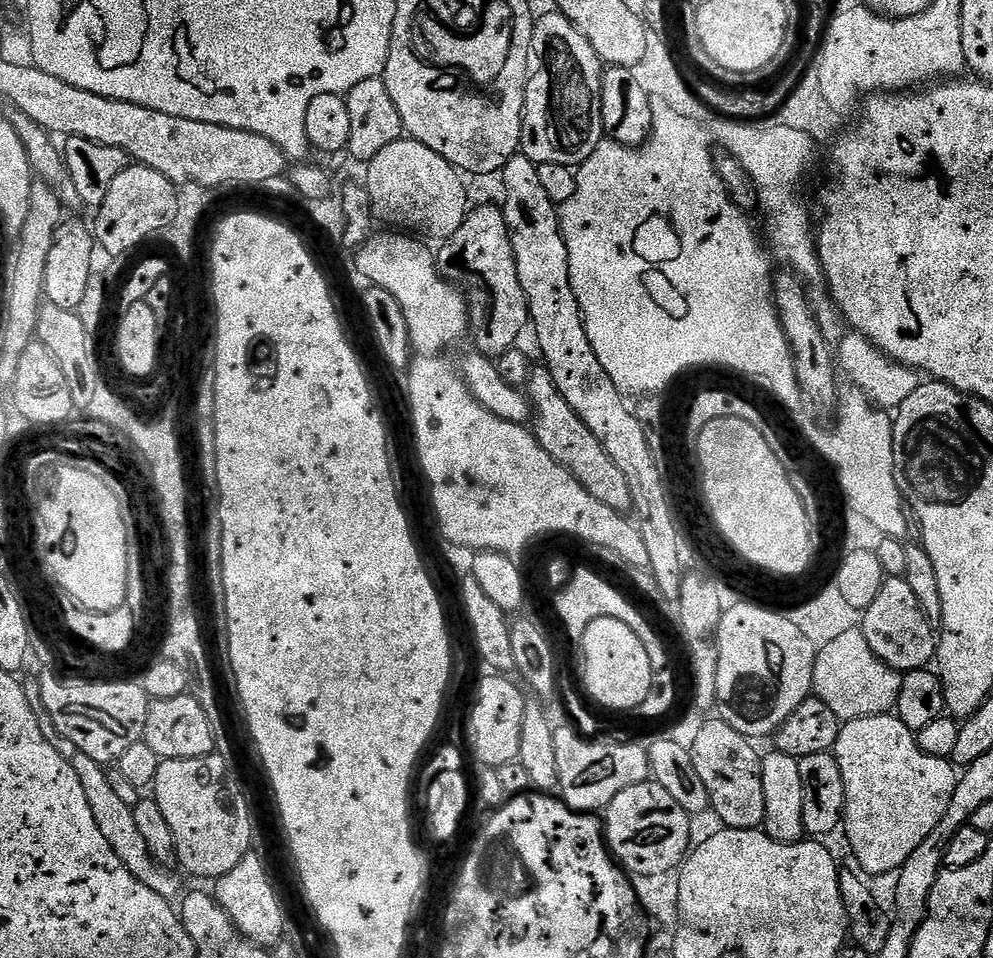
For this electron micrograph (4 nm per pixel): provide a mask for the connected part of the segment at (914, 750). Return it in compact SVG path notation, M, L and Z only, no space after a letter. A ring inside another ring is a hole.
M895 714L867 716L841 723L834 755L846 786L842 832L848 835L848 844L861 864L859 867L869 877L880 876L883 872L895 873L906 858L922 846L930 830L942 822L942 814L946 814L946 806L950 806L950 798L954 798L957 769L950 759L934 758L923 752L916 741L916 733Z

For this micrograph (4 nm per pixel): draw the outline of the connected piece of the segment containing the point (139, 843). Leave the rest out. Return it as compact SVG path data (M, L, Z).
M81 752L71 763L78 774L78 782L82 782L82 790L86 790L86 802L90 802L90 810L94 810L94 822L98 822L98 830L102 830L106 842L110 842L110 850L114 850L114 854L118 854L118 858L122 858L122 866L126 866L126 870L130 870L130 874L134 874L134 878L138 878L138 882L150 886L150 890L154 890L154 894L158 894L170 902L175 901L181 895L179 878L171 872L173 870L171 867L159 864L152 858L150 850L146 850L146 841L143 840L138 825L134 823L132 808L126 806L126 802L122 802L122 798L118 798L118 794L114 794L108 781L108 772L101 764L94 762L94 758Z

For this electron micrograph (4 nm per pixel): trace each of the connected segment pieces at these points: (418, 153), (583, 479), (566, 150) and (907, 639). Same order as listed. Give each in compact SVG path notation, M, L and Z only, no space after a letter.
M411 138L396 140L390 146L386 146L382 154L367 161L366 168L368 168L366 187L372 199L372 210L379 219L381 216L388 223L385 225L399 226L404 230L421 228L422 231L429 232L432 236L447 238L455 234L458 226L462 226L462 222L468 216L470 203L468 204L468 192L464 189L465 177L453 168L450 162L446 162L446 158L434 154L430 146L422 146L422 142Z
M540 366L533 371L526 385L526 395L532 406L534 424L536 420L534 435L542 450L546 450L556 464L561 464L590 495L598 498L598 502L616 512L627 513L632 508L632 495L622 470L618 470L618 466L614 466L614 458L602 450L602 442L590 434L590 426L586 426L586 422L574 414L570 402L566 402L547 368Z
M549 10L544 17L535 21L532 29L532 56L540 59L540 65L531 69L528 85L524 87L524 121L520 135L520 152L534 161L545 164L555 162L557 166L575 169L586 162L590 154L605 139L604 119L600 105L602 90L602 62L594 54L594 46L561 12Z
M890 576L885 579L882 590L878 590L878 598L863 609L864 621L858 624L863 632L870 650L882 658L882 662L890 665L895 672L901 674L913 672L919 668L928 668L936 659L937 633L933 621L922 610L918 597L903 576Z

